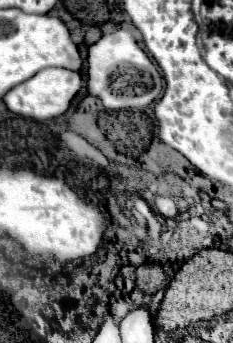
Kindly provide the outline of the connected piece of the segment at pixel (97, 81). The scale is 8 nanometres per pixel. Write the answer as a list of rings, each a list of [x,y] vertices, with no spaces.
[[[118,29],[110,35],[102,35],[94,45],[88,47],[86,69],[88,69],[86,89],[90,95],[102,101],[104,109],[110,109],[110,111],[144,109],[146,105],[160,99],[162,95],[164,79],[160,75],[160,69],[140,49],[134,37],[124,29]]]

